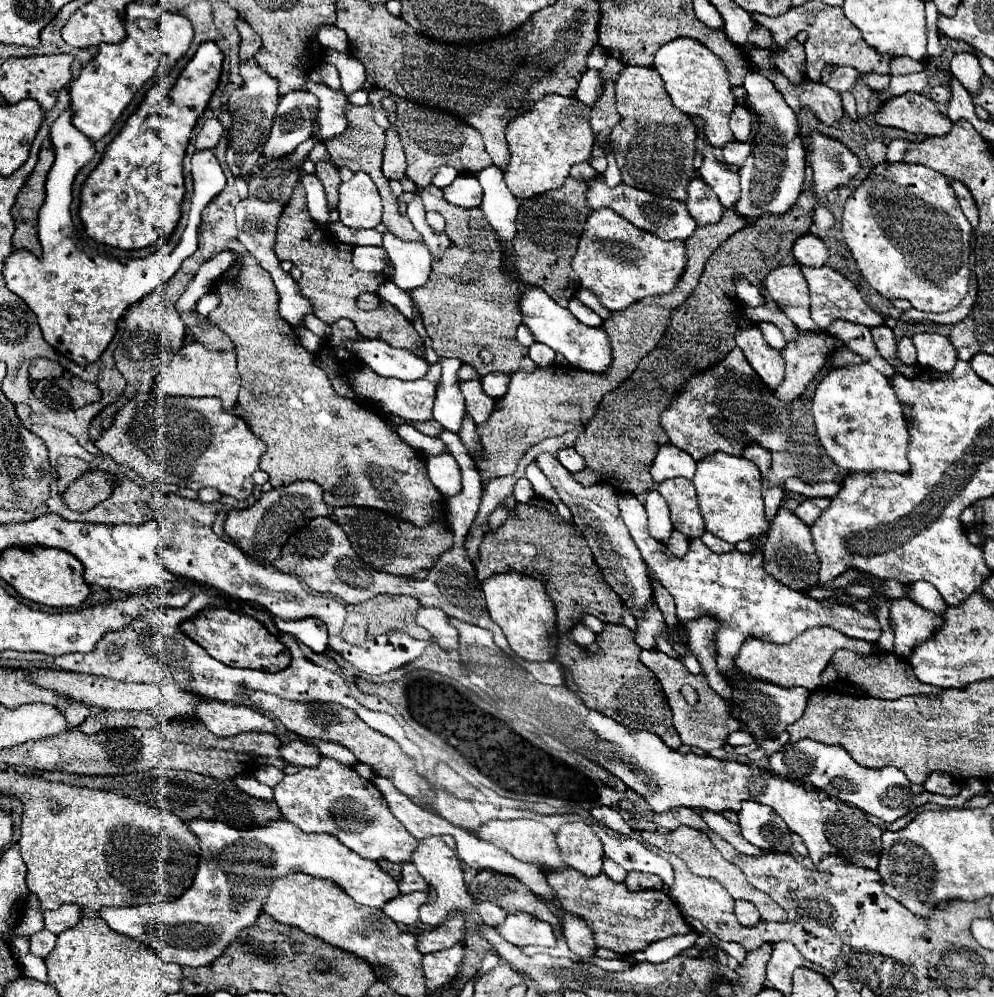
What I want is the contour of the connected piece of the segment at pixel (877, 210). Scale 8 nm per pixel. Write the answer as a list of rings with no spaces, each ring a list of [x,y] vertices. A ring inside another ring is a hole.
[[[877,164],[867,180],[855,188],[843,212],[843,238],[863,278],[887,300],[903,298],[921,312],[947,312],[967,294],[969,286],[969,242],[971,224],[963,216],[957,196],[945,176],[919,164]]]

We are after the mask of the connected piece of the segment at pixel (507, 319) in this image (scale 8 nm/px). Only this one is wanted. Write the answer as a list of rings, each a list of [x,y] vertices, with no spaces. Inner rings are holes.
[[[429,184],[421,190],[421,198],[425,210],[435,210],[445,218],[445,234],[451,240],[445,254],[433,260],[427,284],[411,290],[411,300],[419,308],[433,350],[437,356],[457,358],[473,366],[481,376],[491,372],[531,372],[535,362],[529,358],[527,348],[515,340],[515,330],[521,324],[521,298],[517,296],[515,282],[505,274],[509,260],[503,242],[481,210],[467,210],[445,202],[441,188]]]

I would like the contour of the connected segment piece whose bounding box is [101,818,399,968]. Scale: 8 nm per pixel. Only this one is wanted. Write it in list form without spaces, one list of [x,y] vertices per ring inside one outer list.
[[[285,818],[269,820],[249,830],[237,830],[215,820],[193,820],[189,822],[189,830],[199,838],[201,852],[193,884],[181,898],[163,904],[101,910],[101,918],[111,930],[145,944],[165,962],[193,968],[211,964],[243,928],[257,920],[261,902],[255,900],[263,898],[267,882],[277,876],[303,872],[313,878],[331,880],[357,904],[379,910],[399,894],[397,882],[377,862],[361,858],[335,836],[307,834]]]

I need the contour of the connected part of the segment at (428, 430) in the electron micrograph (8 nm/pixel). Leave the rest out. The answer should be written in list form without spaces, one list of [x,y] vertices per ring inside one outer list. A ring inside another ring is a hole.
[[[429,420],[429,422],[411,422],[419,432],[427,434],[427,436],[439,436],[441,432],[441,424],[437,424],[435,420]]]

